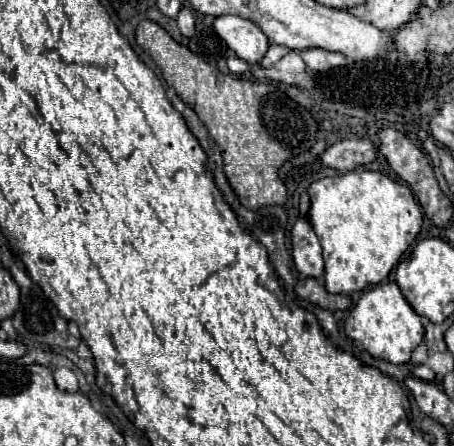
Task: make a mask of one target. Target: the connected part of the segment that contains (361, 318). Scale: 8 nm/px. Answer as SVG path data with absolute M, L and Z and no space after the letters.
M390 281L362 293L358 303L348 311L344 319L344 333L348 339L362 343L364 351L368 351L372 357L400 365L410 359L410 353L422 341L424 325L420 315L408 305L404 295L400 293L398 285Z

